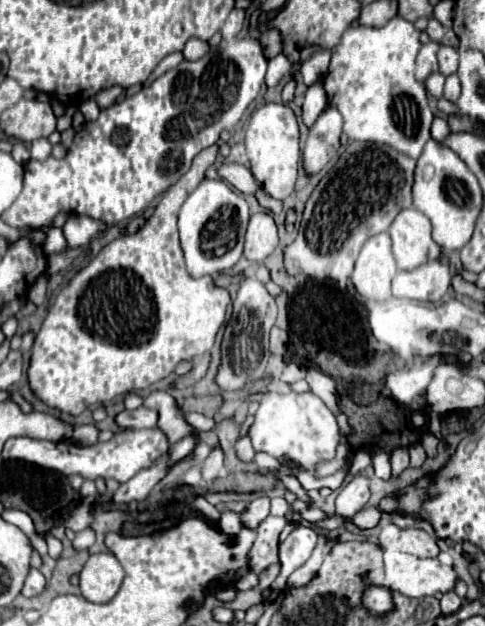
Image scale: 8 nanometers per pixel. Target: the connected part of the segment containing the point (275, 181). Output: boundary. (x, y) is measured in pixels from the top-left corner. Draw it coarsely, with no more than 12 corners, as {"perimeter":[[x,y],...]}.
{"perimeter":[[290,106],[250,116],[246,154],[266,194],[284,200],[300,170]]}

